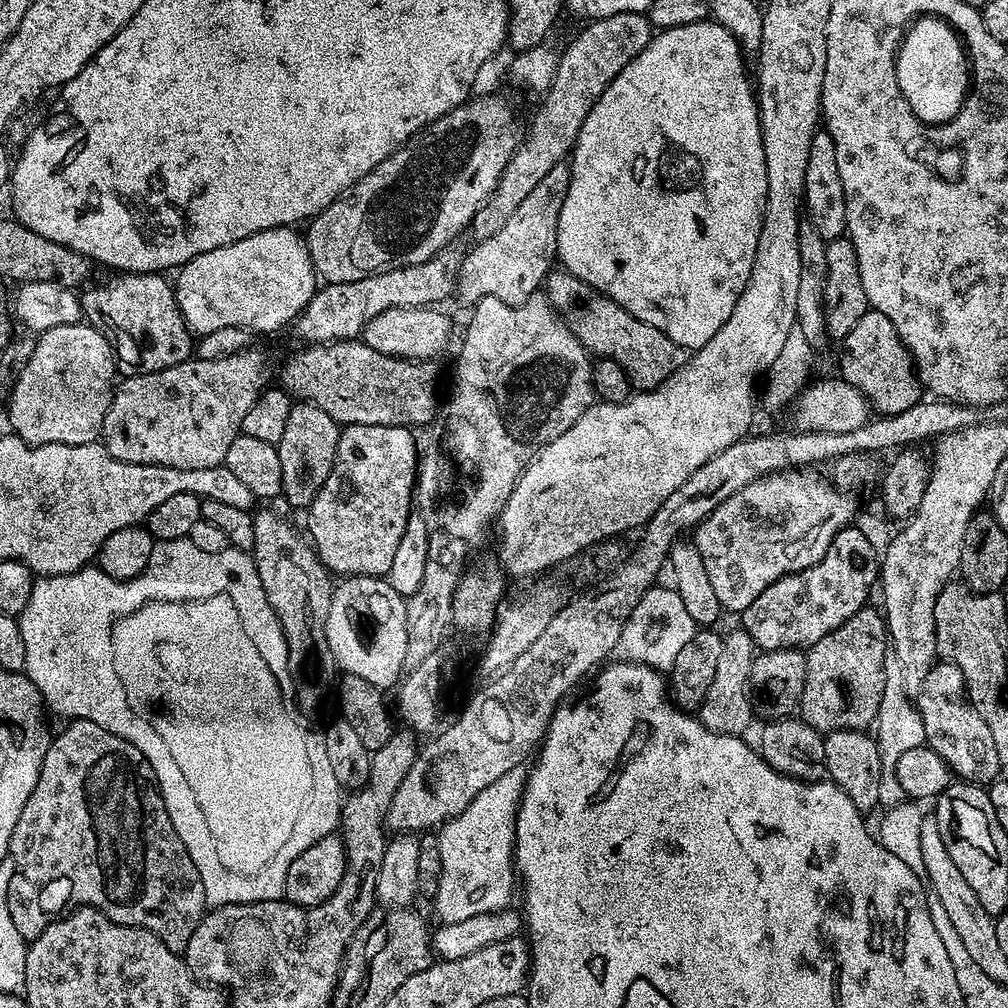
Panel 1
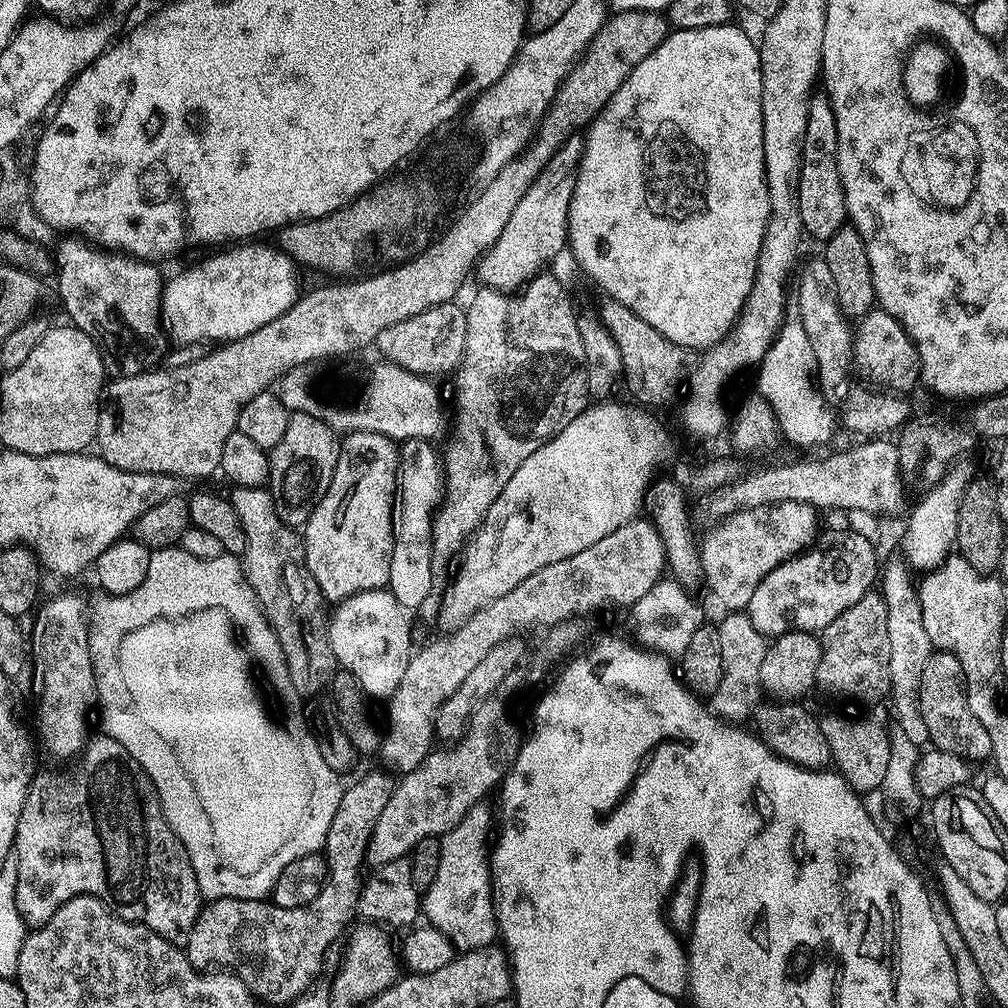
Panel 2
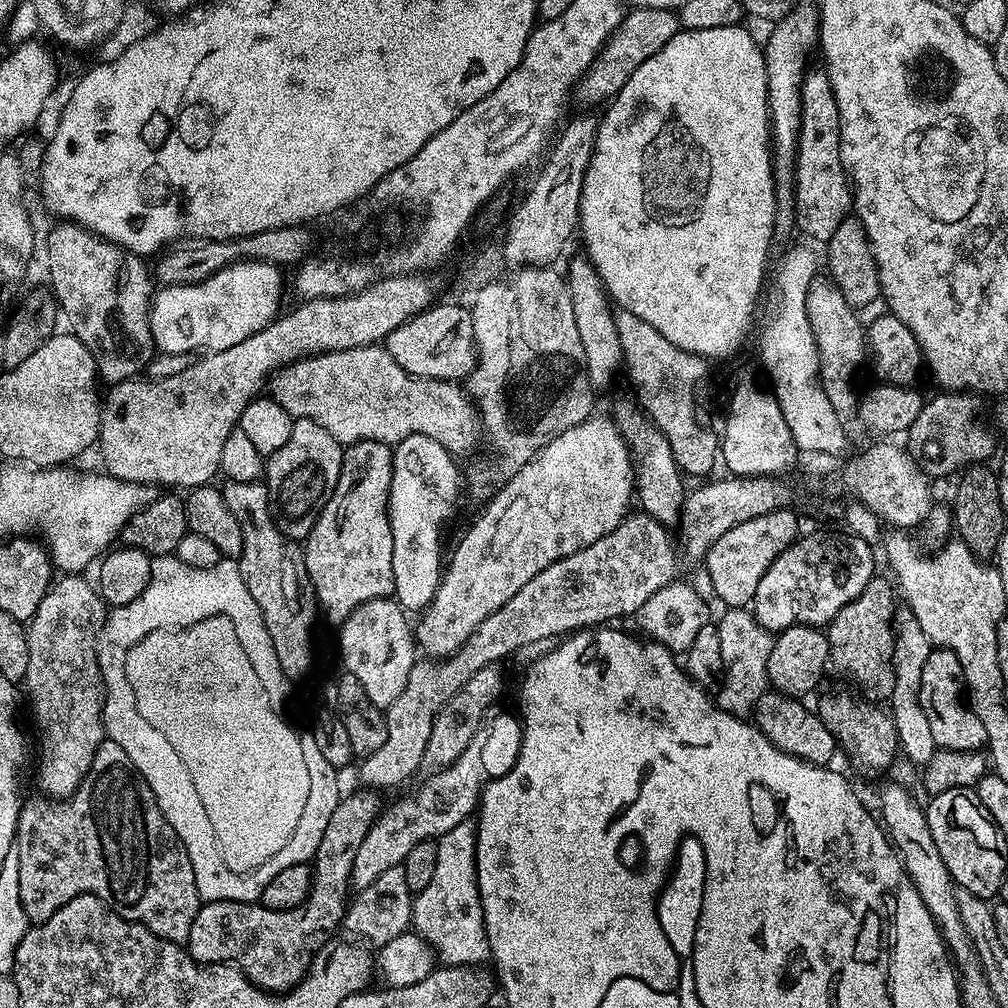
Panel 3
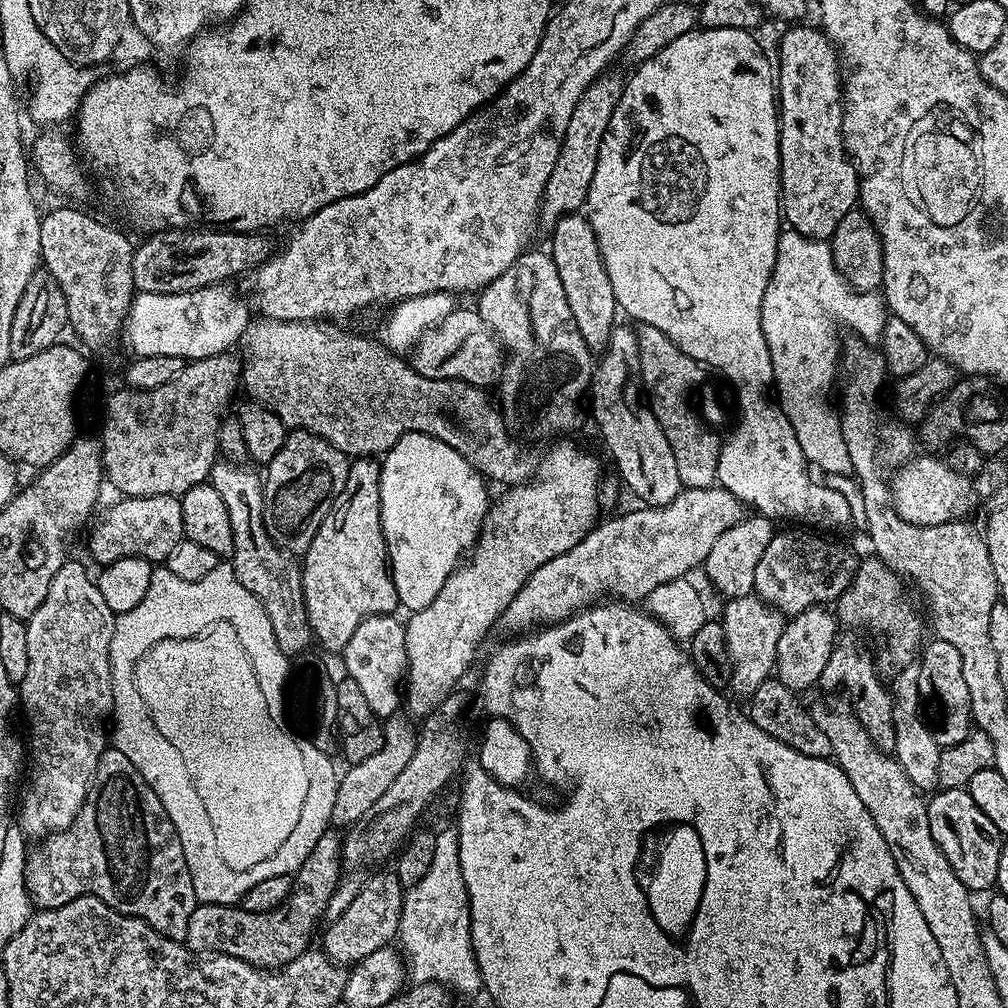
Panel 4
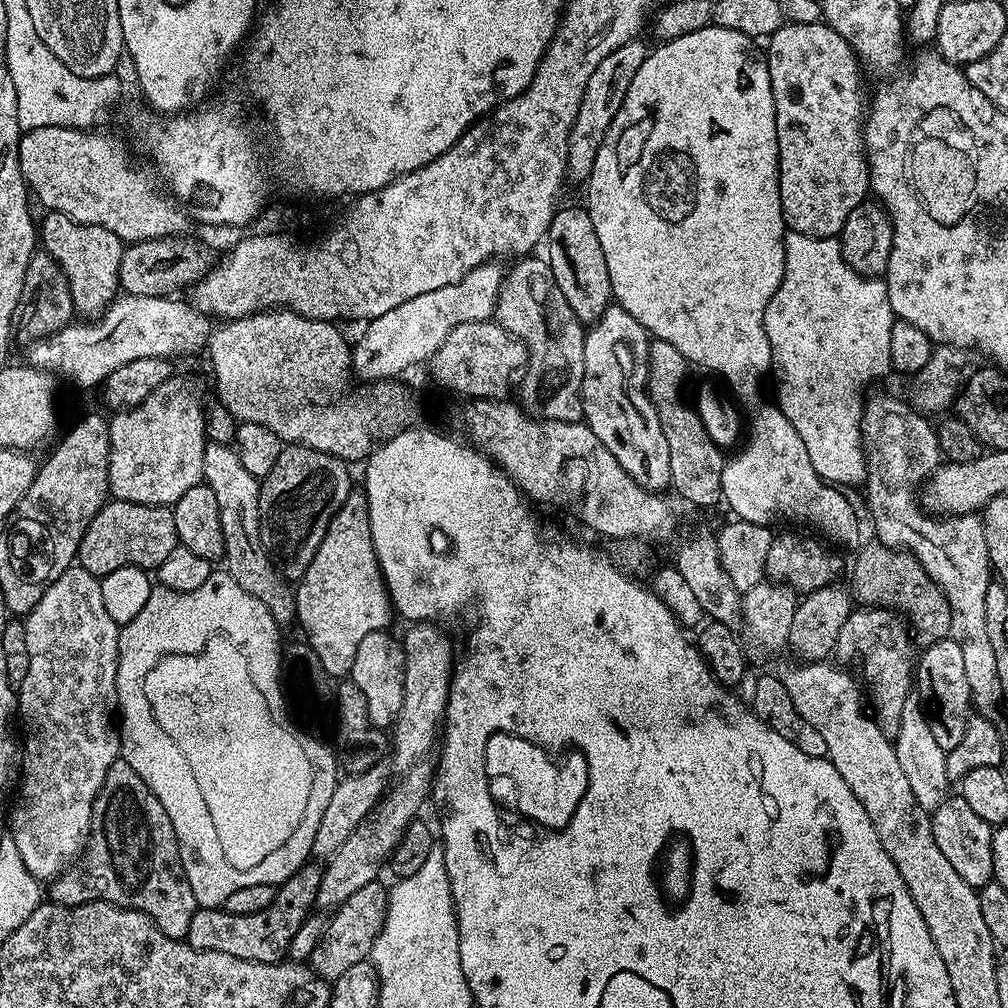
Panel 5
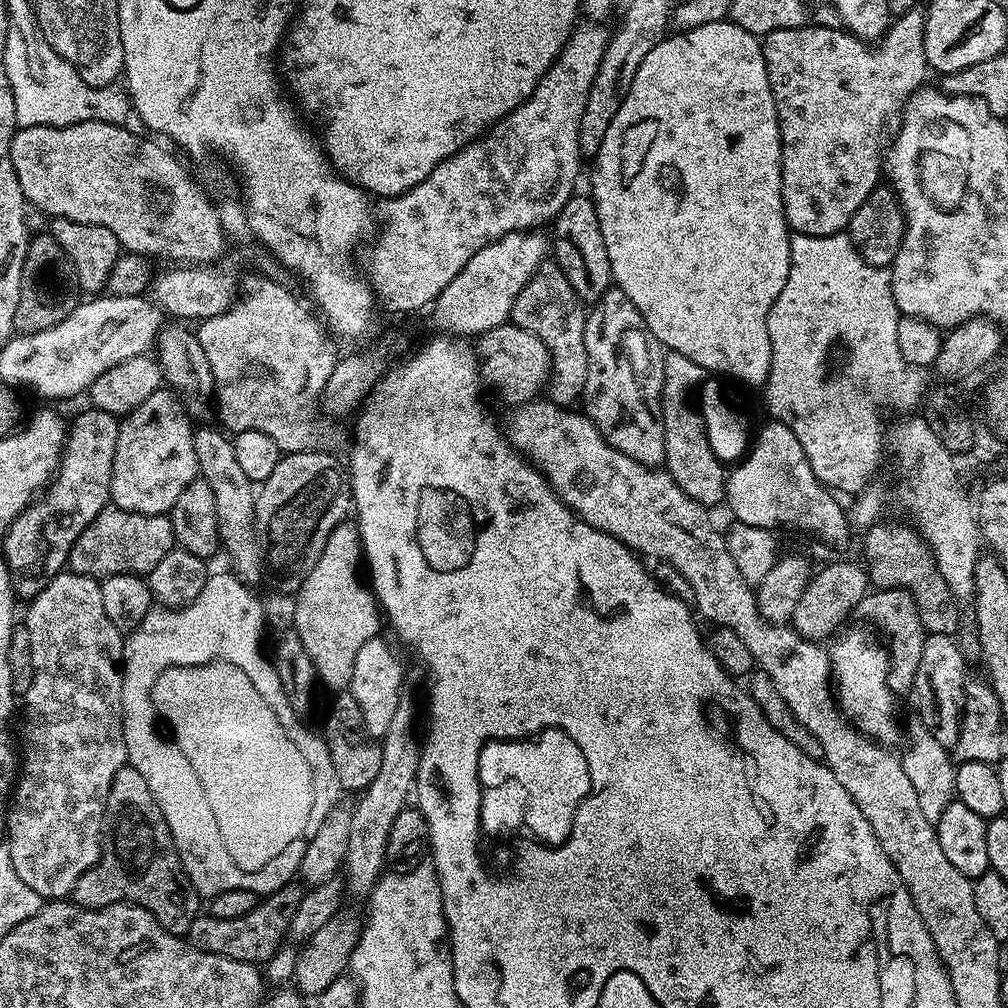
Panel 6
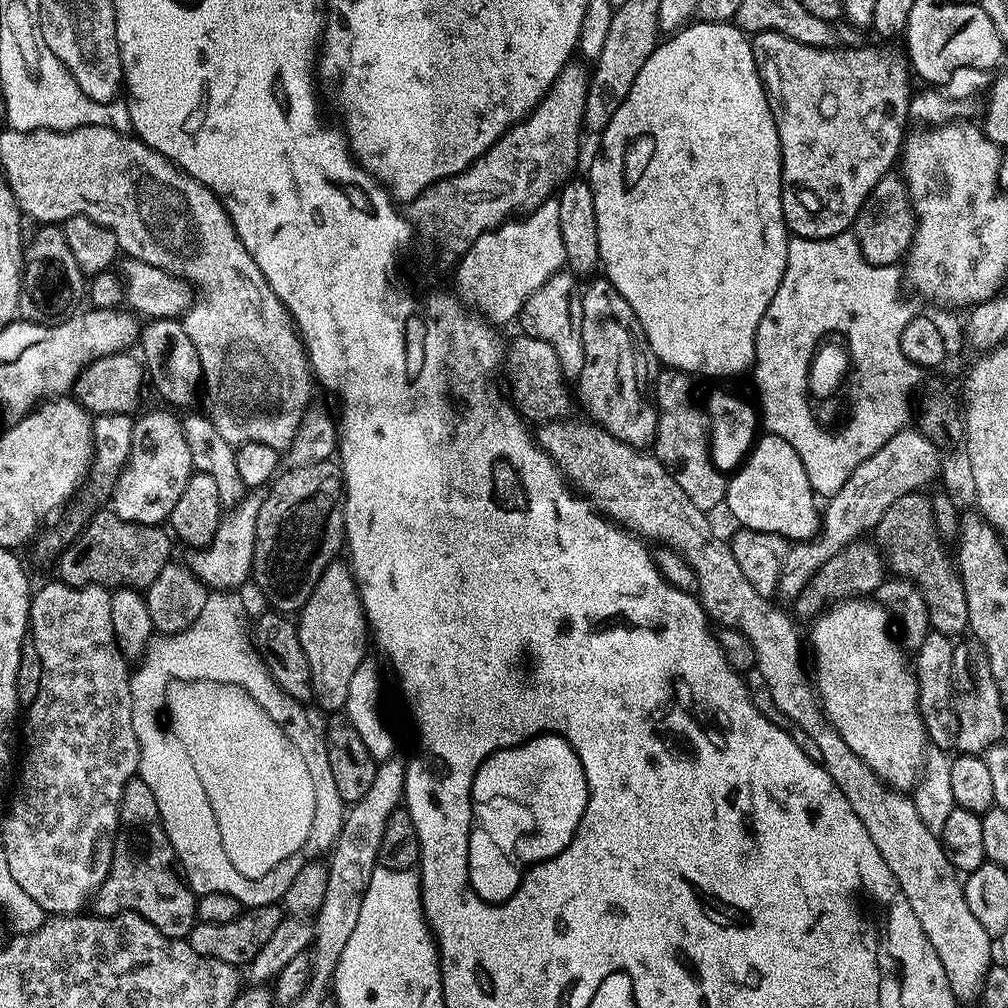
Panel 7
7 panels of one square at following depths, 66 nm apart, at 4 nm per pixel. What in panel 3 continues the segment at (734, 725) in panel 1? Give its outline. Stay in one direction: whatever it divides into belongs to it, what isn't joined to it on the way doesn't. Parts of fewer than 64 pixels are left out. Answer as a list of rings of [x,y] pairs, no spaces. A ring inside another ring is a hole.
[[[747,607],[728,608],[725,613],[718,620],[724,674],[714,699],[724,712],[744,718],[755,709],[758,698],[767,691],[770,650],[773,649],[774,636],[757,622],[755,615]]]

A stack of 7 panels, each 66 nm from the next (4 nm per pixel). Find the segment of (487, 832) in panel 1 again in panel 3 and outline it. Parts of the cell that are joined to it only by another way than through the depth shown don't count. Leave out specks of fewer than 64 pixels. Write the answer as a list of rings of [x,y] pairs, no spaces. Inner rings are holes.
[[[465,822],[454,826],[444,836],[436,840],[438,846],[438,870],[430,878],[426,890],[415,893],[412,902],[411,927],[432,945],[439,959],[448,966],[476,966],[489,955],[488,931],[484,928],[484,915],[480,905],[480,891],[476,885],[476,825]]]

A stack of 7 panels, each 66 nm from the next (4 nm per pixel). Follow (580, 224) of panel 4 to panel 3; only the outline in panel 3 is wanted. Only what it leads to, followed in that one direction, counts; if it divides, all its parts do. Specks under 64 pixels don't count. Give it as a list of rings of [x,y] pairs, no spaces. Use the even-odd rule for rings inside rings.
[[[577,254],[569,262],[566,279],[570,290],[570,306],[574,306],[574,326],[578,326],[578,338],[582,338],[582,351],[586,353],[588,381],[593,393],[600,394],[611,386],[616,371],[621,371],[624,363],[614,308],[608,293],[604,290],[604,284],[600,281],[600,275],[596,272],[596,267],[583,255]]]

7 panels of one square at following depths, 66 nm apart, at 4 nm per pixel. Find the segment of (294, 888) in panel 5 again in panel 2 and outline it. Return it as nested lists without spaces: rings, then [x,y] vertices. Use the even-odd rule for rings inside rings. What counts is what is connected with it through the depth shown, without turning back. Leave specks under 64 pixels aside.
[[[368,772],[361,780],[356,780],[344,788],[323,846],[328,862],[328,880],[318,898],[314,898],[314,902],[310,902],[305,908],[283,908],[267,899],[222,898],[205,903],[188,935],[186,951],[189,962],[197,970],[234,972],[238,978],[242,978],[242,982],[246,982],[246,986],[257,1001],[265,1000],[268,1004],[299,1001],[317,983],[316,975],[320,972],[320,963],[323,962],[328,947],[340,935],[345,935],[344,927],[351,922],[352,915],[357,915],[362,887],[360,867],[366,864],[368,844],[371,842],[371,835],[374,834],[378,817],[382,815],[386,802],[390,802],[390,794],[394,794],[396,789],[393,773],[388,772]]]

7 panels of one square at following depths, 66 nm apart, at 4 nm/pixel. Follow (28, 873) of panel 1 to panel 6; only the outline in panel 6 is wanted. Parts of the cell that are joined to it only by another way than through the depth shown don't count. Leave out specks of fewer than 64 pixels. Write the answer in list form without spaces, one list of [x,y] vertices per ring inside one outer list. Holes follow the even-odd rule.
[[[125,766],[114,774],[114,782],[110,786],[108,801],[104,807],[106,821],[106,835],[102,840],[100,863],[81,876],[78,883],[73,886],[70,900],[82,908],[105,908],[111,904],[137,904],[144,908],[160,923],[170,934],[181,938],[187,937],[192,923],[202,908],[202,897],[196,893],[196,888],[184,872],[176,843],[172,841],[170,826],[166,826],[166,818],[154,802],[154,794],[150,794],[150,786],[142,779],[142,774],[130,766]]]

